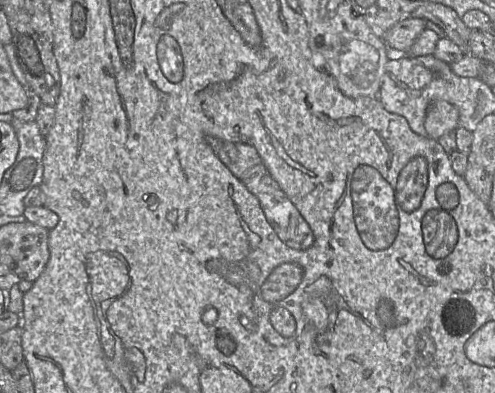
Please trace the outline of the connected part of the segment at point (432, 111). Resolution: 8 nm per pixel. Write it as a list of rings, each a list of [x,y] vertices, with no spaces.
[[[433,101],[427,109],[424,124],[428,137],[438,141],[442,135],[459,127],[459,111],[449,102]]]

